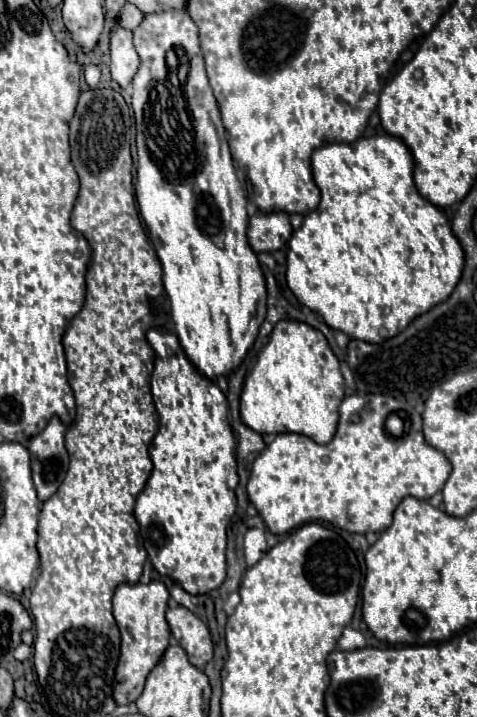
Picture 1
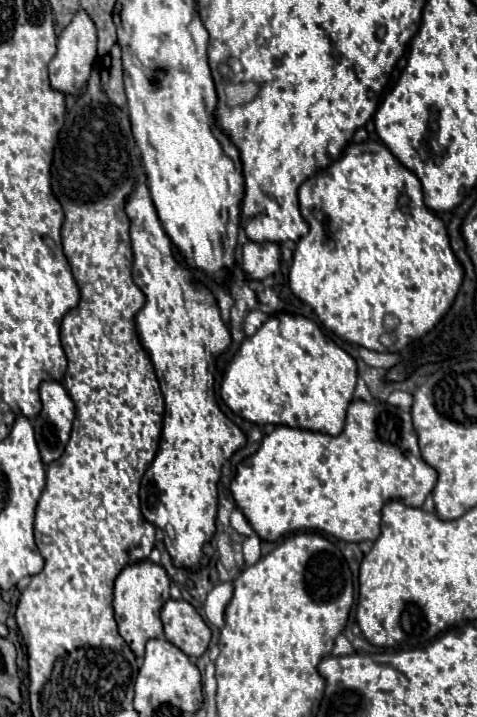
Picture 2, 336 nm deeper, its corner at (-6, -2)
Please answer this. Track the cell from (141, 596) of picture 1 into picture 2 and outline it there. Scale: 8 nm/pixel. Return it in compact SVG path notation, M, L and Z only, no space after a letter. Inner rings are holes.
M150 560L128 564L116 578L114 586L114 612L120 636L126 640L126 644L132 648L132 652L140 658L142 648L146 646L146 640L150 638L162 638L162 622L160 622L160 608L170 598L170 578L166 570L160 564L154 564Z

